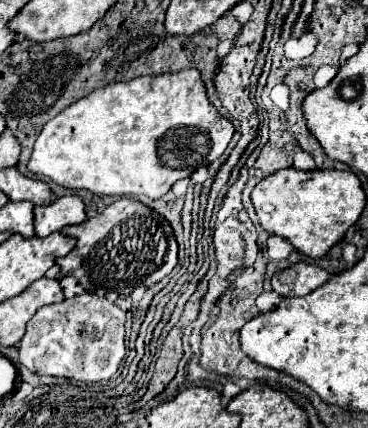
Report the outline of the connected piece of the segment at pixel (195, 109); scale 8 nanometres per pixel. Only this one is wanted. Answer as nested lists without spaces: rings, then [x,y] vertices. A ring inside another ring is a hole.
[[[183,68],[175,74],[159,74],[159,76],[139,76],[139,78],[133,78],[129,82],[115,82],[115,84],[109,84],[109,86],[103,86],[95,92],[91,92],[89,96],[77,100],[75,104],[71,104],[69,108],[65,108],[65,112],[61,112],[61,116],[55,116],[53,120],[49,120],[49,124],[45,124],[45,128],[41,130],[41,136],[37,138],[37,144],[33,148],[33,154],[31,154],[31,160],[29,160],[29,170],[33,174],[41,174],[41,176],[47,176],[51,180],[55,180],[59,186],[65,186],[65,188],[85,188],[89,192],[95,192],[95,194],[113,194],[113,196],[165,196],[171,186],[181,180],[181,178],[189,178],[199,166],[205,166],[205,164],[211,164],[215,162],[227,148],[229,140],[233,138],[233,124],[223,118],[217,108],[209,102],[207,98],[207,92],[205,92],[205,84],[201,80],[201,74],[197,68]]]

